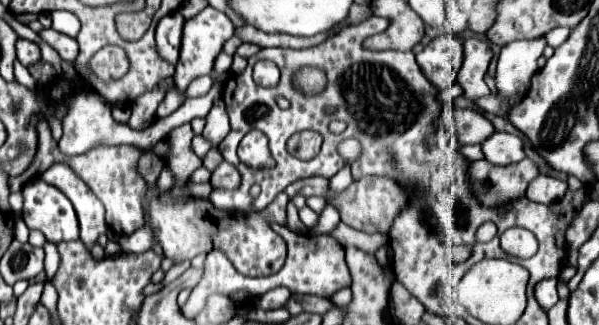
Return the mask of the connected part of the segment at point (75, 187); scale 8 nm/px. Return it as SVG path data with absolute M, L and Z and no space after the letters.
M53 164L47 172L41 174L41 178L47 184L59 188L71 200L71 204L79 216L79 226L81 226L79 240L85 244L87 250L91 250L95 246L97 238L107 232L103 204L87 188L87 184L65 164Z

